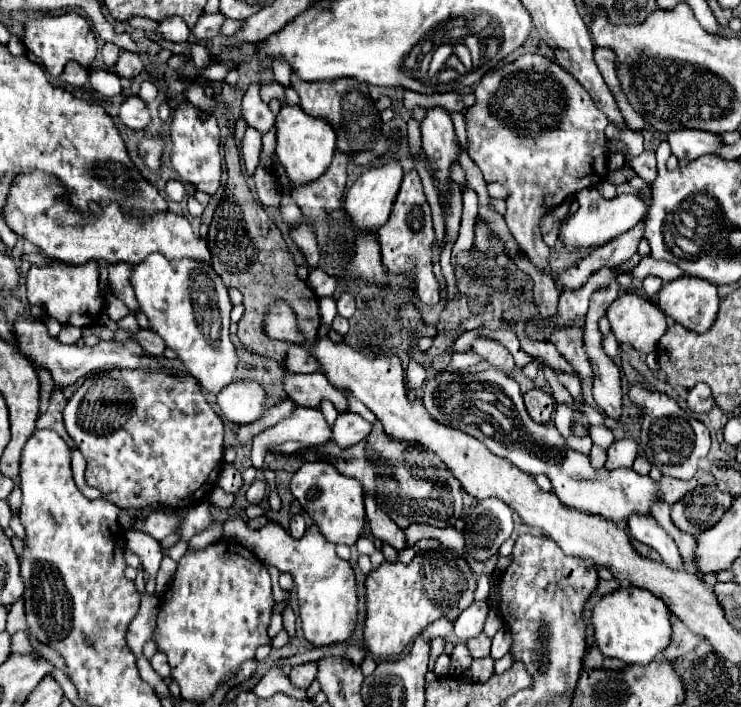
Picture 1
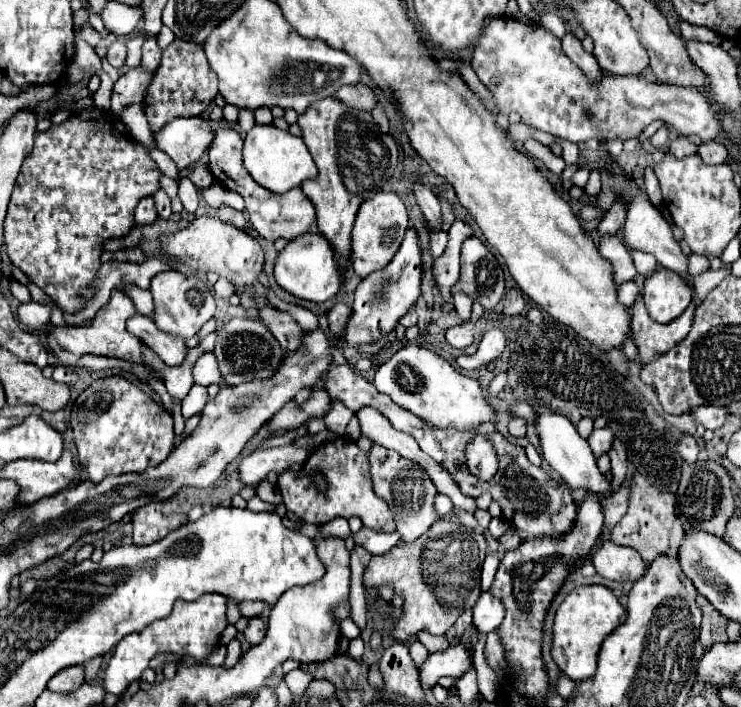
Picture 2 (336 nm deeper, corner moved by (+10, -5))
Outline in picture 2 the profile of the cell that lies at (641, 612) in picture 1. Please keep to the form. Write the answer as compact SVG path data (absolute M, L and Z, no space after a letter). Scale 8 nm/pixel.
M584 585L572 589L556 611L552 627L552 659L572 681L584 681L596 671L598 649L606 635L626 621L626 609L604 585Z

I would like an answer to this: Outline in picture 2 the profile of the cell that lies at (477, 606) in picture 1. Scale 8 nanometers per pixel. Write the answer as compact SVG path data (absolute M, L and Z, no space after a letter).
M482 593L474 605L474 627L478 631L490 633L500 627L504 619L504 603L492 593Z

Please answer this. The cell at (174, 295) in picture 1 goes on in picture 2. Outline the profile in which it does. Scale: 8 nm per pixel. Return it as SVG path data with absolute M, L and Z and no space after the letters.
M176 269L162 271L152 279L150 291L152 291L154 303L156 303L156 315L154 315L156 325L166 333L172 333L172 335L178 335L184 339L194 337L216 311L216 303L214 303L214 297L208 289L206 281L196 273L186 275Z

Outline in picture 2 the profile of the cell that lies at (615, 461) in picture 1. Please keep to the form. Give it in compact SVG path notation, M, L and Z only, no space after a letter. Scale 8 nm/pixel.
M610 427L604 429L594 429L592 435L588 437L590 449L596 457L600 457L602 453L608 453L612 449L612 441L614 441L614 433L610 431Z

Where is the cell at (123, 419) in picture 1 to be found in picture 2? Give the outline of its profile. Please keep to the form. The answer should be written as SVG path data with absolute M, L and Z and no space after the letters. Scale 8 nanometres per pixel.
M120 375L98 379L80 393L72 405L70 423L80 469L84 469L92 481L100 481L108 475L142 473L164 461L164 457L174 449L172 415L168 415L148 393Z

